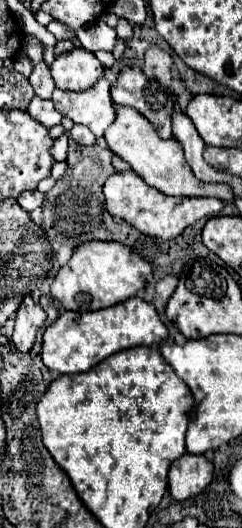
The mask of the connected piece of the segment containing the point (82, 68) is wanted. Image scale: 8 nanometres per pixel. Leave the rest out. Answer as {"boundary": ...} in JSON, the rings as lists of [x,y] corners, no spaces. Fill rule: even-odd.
{"boundary":[[[73,48],[55,56],[49,70],[55,86],[61,90],[87,90],[99,80],[99,74],[103,74],[103,66],[95,54],[83,48]]]}

